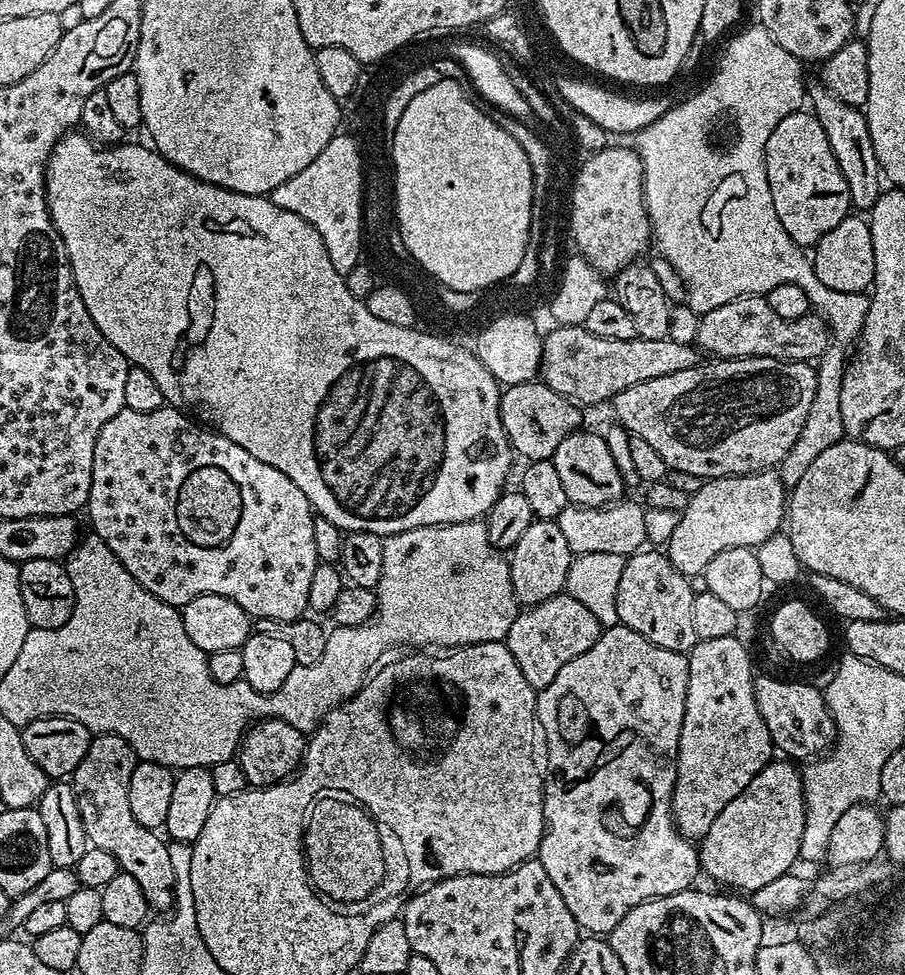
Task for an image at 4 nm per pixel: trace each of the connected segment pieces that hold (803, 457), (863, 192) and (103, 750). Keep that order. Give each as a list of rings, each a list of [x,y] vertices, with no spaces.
[[[829,348],[820,356],[815,365],[816,386],[813,405],[810,406],[810,413],[807,414],[806,424],[802,428],[797,442],[791,447],[790,454],[778,466],[780,480],[785,487],[791,488],[796,485],[800,478],[806,474],[806,469],[826,450],[829,446],[834,446],[842,440],[844,427],[842,426],[841,408],[841,388],[844,377],[845,363],[841,361],[837,354],[837,349]]]
[[[813,84],[813,88],[811,85],[807,89],[806,96],[822,130],[826,130],[830,150],[834,150],[834,158],[838,158],[838,170],[842,170],[842,178],[846,178],[846,190],[850,190],[852,208],[870,210],[874,202],[878,202],[882,191],[882,173],[878,166],[878,158],[874,154],[874,142],[870,142],[870,126],[861,109],[846,106],[846,102],[834,98],[834,94],[830,94],[830,90],[826,90],[823,84]]]
[[[96,734],[86,750],[86,758],[72,771],[70,783],[89,845],[114,854],[120,870],[142,886],[149,909],[164,914],[174,903],[178,864],[160,841],[161,833],[142,826],[142,822],[134,822],[134,814],[130,814],[130,774],[134,774],[137,762],[136,753],[125,740],[111,734]]]

